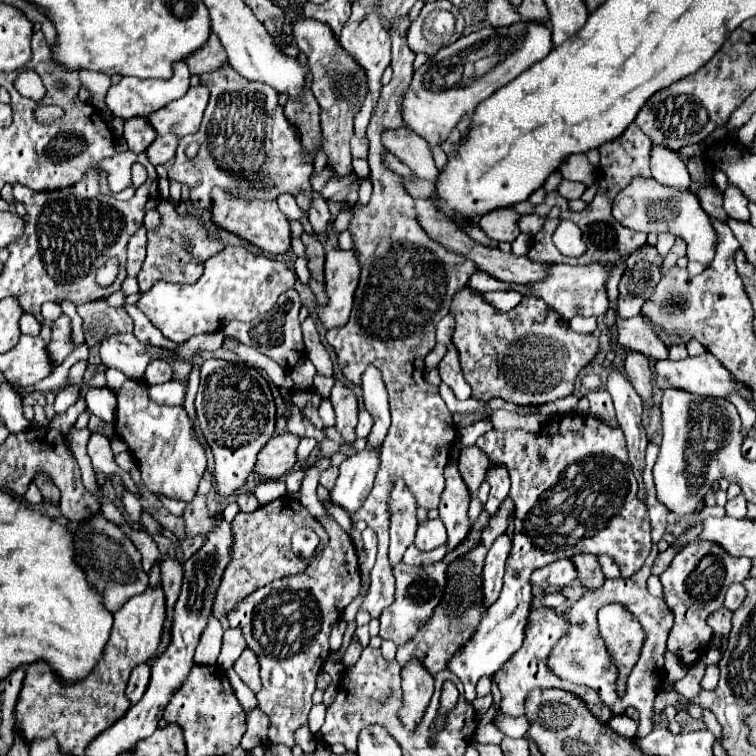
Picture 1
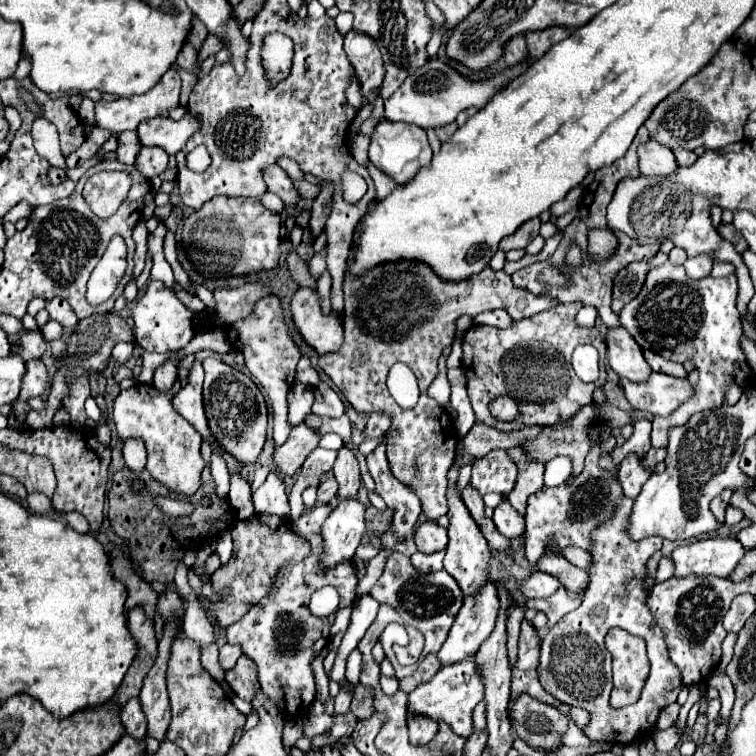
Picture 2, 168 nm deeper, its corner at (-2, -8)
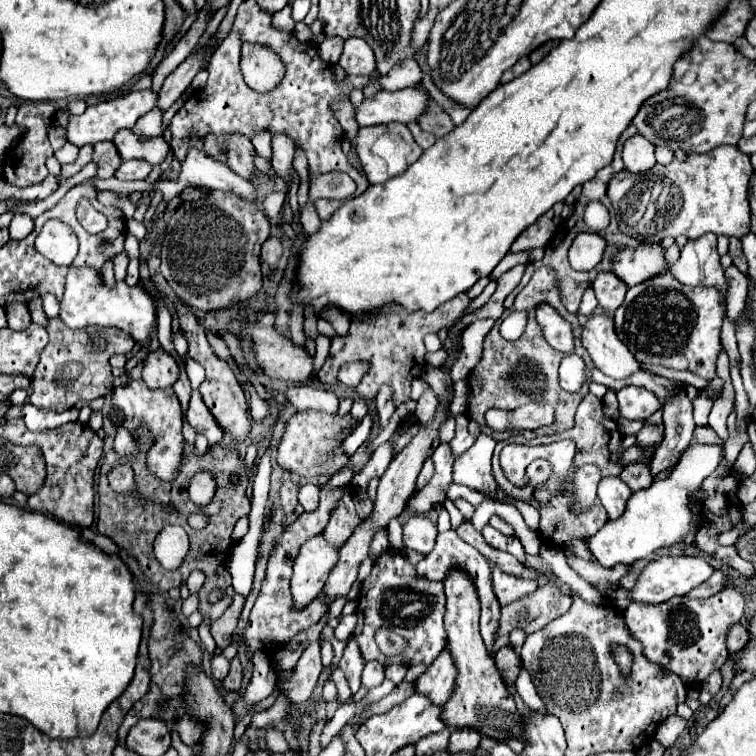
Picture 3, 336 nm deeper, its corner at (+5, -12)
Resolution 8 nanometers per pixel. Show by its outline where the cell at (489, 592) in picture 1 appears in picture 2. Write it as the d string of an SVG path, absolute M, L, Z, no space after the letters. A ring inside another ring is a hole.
M492 582L484 586L476 604L472 604L472 600L464 600L442 650L436 654L442 666L458 664L478 652L480 644L488 638L488 632L492 632L498 606L500 602L496 600L496 592L492 592Z

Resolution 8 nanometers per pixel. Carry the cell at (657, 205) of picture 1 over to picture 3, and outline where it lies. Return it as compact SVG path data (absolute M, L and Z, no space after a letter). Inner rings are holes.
M721 146L721 148L713 148L707 154L689 154L685 162L675 160L669 166L655 164L645 174L619 172L611 178L607 196L615 210L619 230L641 242L661 242L667 236L677 238L681 234L687 236L689 240L697 240L697 236L703 236L705 232L741 238L749 232L749 224L751 224L751 212L747 200L751 174L753 174L753 166L749 162L749 156L745 156L737 146Z

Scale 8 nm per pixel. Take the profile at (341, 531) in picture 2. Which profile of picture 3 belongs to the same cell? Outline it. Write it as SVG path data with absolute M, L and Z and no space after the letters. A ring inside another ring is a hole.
M313 536L303 546L295 558L291 592L297 608L305 608L325 586L333 564L337 564L339 548L333 548L325 536Z

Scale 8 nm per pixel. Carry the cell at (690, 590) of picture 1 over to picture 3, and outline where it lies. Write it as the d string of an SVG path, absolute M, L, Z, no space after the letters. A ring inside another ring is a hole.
M729 586L705 600L673 596L673 600L667 600L665 604L631 604L625 610L625 624L631 634L641 640L645 656L651 662L673 668L683 684L693 686L705 682L707 676L721 668L729 658L725 648L725 632L743 616L743 610L745 596Z

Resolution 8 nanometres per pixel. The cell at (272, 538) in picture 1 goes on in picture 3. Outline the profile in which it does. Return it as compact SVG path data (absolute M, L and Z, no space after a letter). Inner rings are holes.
M227 588L227 594L233 598L231 606L223 612L221 618L211 622L211 634L213 634L215 642L217 642L217 648L221 648L221 650L231 644L231 634L233 634L237 622L239 622L243 606L245 606L245 596L237 594L233 588Z

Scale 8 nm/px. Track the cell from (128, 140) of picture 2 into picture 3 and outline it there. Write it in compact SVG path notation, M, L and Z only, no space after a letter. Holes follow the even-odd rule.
M113 142L95 144L93 160L99 164L99 170L97 170L99 178L111 178L115 174L115 170L119 168L119 164L123 162L121 156L117 156L117 148Z

